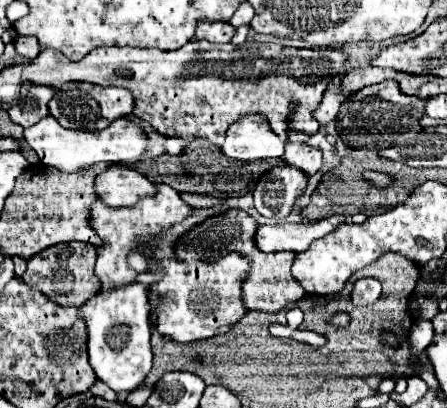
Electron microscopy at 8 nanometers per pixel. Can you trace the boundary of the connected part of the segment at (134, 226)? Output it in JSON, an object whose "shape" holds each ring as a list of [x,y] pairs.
{"shape":[[[155,184],[157,194],[153,198],[143,198],[135,206],[129,208],[113,208],[107,206],[101,198],[97,198],[89,206],[89,224],[101,238],[101,246],[97,246],[97,262],[95,262],[95,276],[101,280],[101,286],[107,290],[115,290],[127,284],[133,284],[139,276],[137,270],[131,270],[127,266],[127,256],[137,250],[147,258],[147,264],[151,262],[151,242],[157,240],[159,234],[167,232],[173,224],[183,222],[187,216],[191,216],[191,206],[187,206],[181,198],[179,192],[173,190],[167,184]]]}

